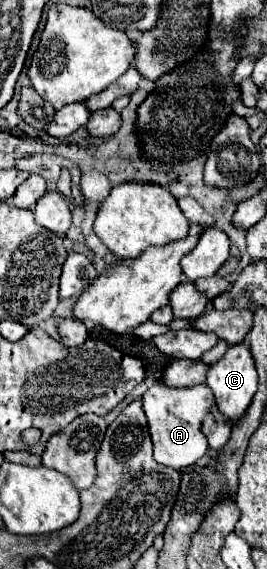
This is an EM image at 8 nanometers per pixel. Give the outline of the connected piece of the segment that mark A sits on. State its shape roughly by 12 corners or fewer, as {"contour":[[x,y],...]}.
{"contour":[[208,385],[150,387],[154,459],[182,469],[208,453]]}

